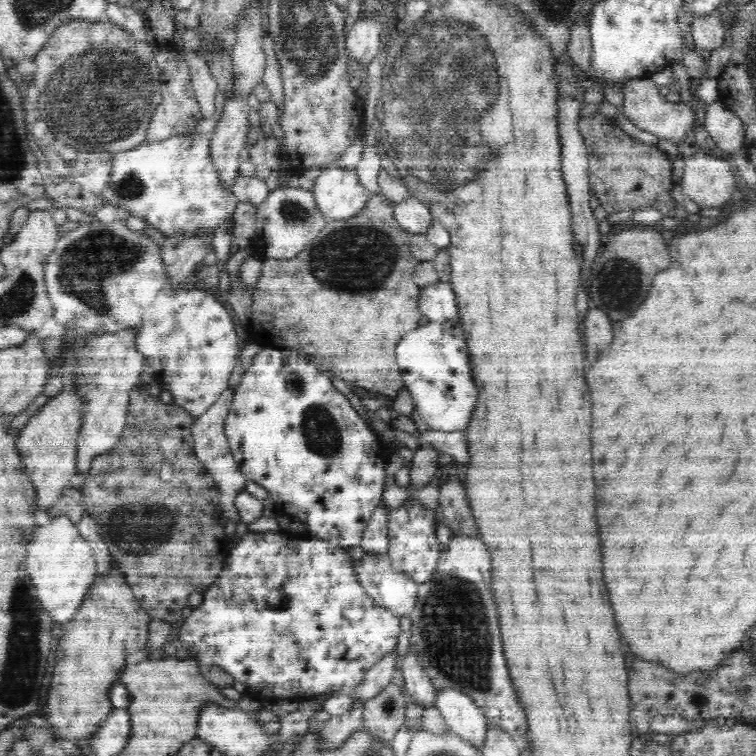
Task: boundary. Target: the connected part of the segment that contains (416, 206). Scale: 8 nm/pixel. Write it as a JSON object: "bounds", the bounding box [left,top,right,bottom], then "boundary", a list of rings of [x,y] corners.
{"bounds":[393,195,434,235],"boundary":[[[407,195],[406,200],[395,203],[393,213],[400,227],[412,235],[425,234],[434,222],[428,205],[413,195]]]}

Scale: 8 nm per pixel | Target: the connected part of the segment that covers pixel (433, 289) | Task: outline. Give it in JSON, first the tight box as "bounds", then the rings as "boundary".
{"bounds":[418,280,459,322],"boundary":[[[440,280],[432,286],[421,287],[418,308],[430,322],[444,322],[459,316],[456,295],[451,283]]]}

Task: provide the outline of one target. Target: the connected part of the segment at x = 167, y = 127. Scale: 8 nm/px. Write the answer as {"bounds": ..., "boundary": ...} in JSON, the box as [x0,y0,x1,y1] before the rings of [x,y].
{"bounds":[145,50,202,142],"boundary":[[[156,50],[156,61],[159,64],[159,79],[162,84],[162,102],[155,108],[147,126],[145,140],[156,142],[172,134],[182,134],[194,129],[202,120],[200,104],[195,98],[189,66],[178,66],[178,54],[172,50]]]}

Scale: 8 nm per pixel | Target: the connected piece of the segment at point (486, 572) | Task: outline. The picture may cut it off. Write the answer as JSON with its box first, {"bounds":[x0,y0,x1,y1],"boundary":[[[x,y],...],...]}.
{"bounds":[409,537,527,741],"boundary":[[[452,537],[447,549],[440,551],[436,573],[419,585],[415,607],[409,612],[412,633],[409,649],[420,657],[420,663],[436,690],[454,689],[468,695],[484,713],[487,726],[498,728],[519,741],[527,732],[526,714],[512,686],[503,653],[499,612],[492,595],[491,572],[491,554],[482,541],[478,538]]]}

